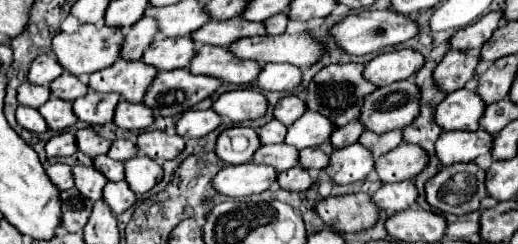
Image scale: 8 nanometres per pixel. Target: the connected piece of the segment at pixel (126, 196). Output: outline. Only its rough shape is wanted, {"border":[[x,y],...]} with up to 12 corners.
{"border":[[107,182],[103,200],[113,214],[121,214],[135,204],[137,196],[129,184]]}

